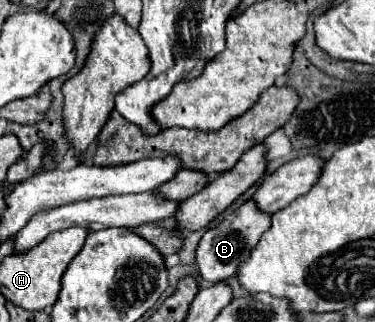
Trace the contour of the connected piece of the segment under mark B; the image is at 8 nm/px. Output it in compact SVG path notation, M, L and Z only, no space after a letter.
M255 201L243 203L235 213L231 213L225 221L221 221L217 227L209 229L201 237L199 247L197 247L199 275L209 283L217 283L237 273L237 267L249 259L251 249L259 243L263 231L267 231L269 227L271 227L271 213L259 211Z

